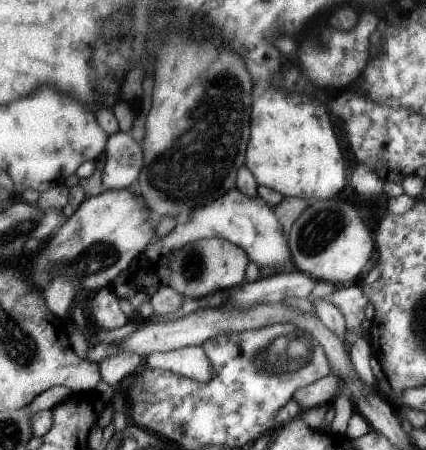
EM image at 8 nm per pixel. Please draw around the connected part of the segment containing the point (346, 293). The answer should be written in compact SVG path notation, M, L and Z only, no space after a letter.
M353 284L346 288L336 288L329 295L324 297L314 297L309 295L306 297L306 303L311 304L316 299L324 299L328 303L332 303L346 321L346 329L356 335L356 337L363 337L363 329L361 327L364 321L364 306L368 303L366 295L362 293L362 285Z

